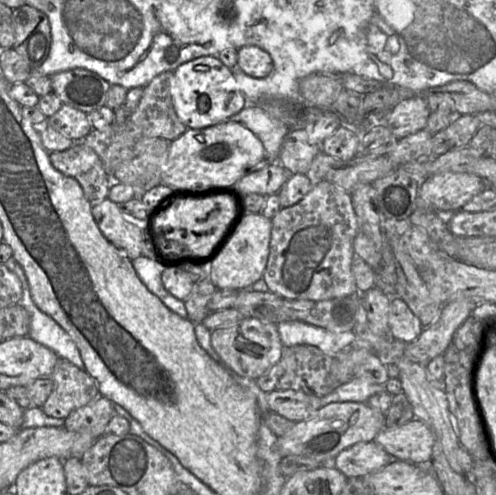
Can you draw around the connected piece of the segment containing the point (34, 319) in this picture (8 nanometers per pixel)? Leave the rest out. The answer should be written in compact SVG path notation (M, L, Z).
M16 264L12 272L18 276L22 284L23 294L19 304L30 315L30 328L27 336L50 348L59 358L66 359L85 371L85 365L75 342L52 317L41 311L33 302L26 275L20 264Z

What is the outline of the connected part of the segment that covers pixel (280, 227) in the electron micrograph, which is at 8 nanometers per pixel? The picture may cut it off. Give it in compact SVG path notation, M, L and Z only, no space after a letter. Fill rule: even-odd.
M315 181L313 188L295 205L281 208L272 219L270 252L263 274L269 291L285 299L328 300L360 294L351 270L353 241L360 232L351 193L328 181Z

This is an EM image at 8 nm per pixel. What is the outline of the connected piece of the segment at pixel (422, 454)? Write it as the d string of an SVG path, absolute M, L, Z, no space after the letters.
M413 418L399 427L384 427L374 441L392 458L411 464L426 464L431 460L435 436L426 423Z

